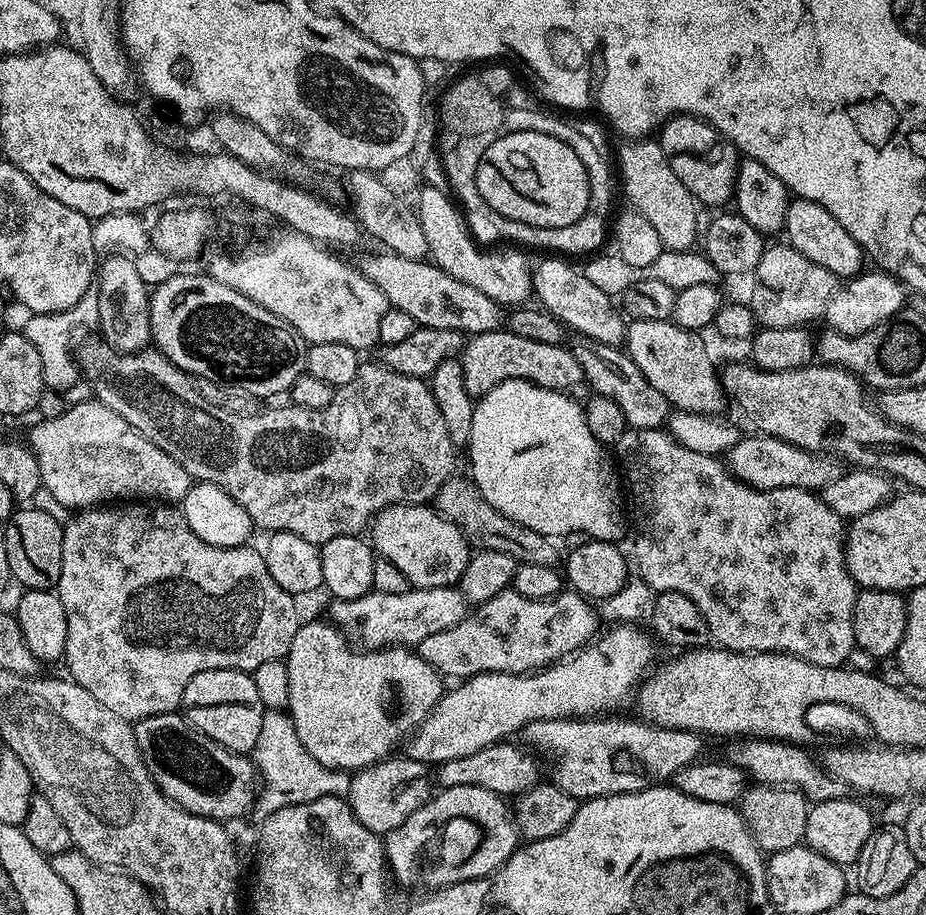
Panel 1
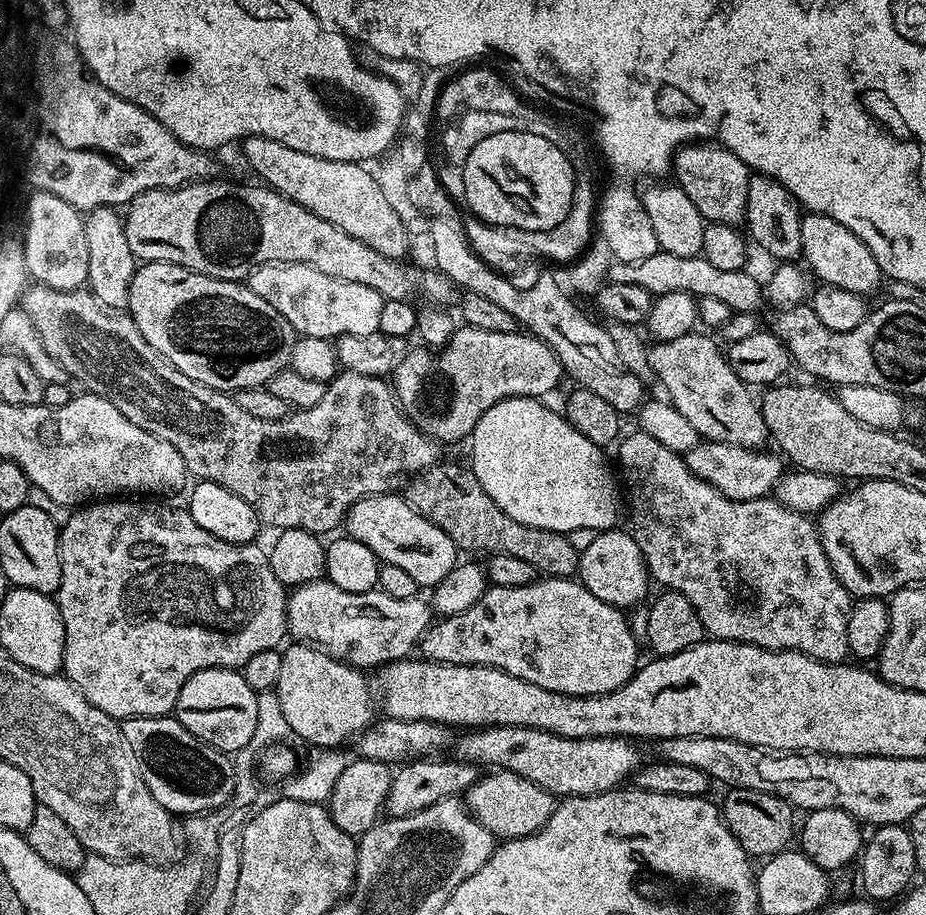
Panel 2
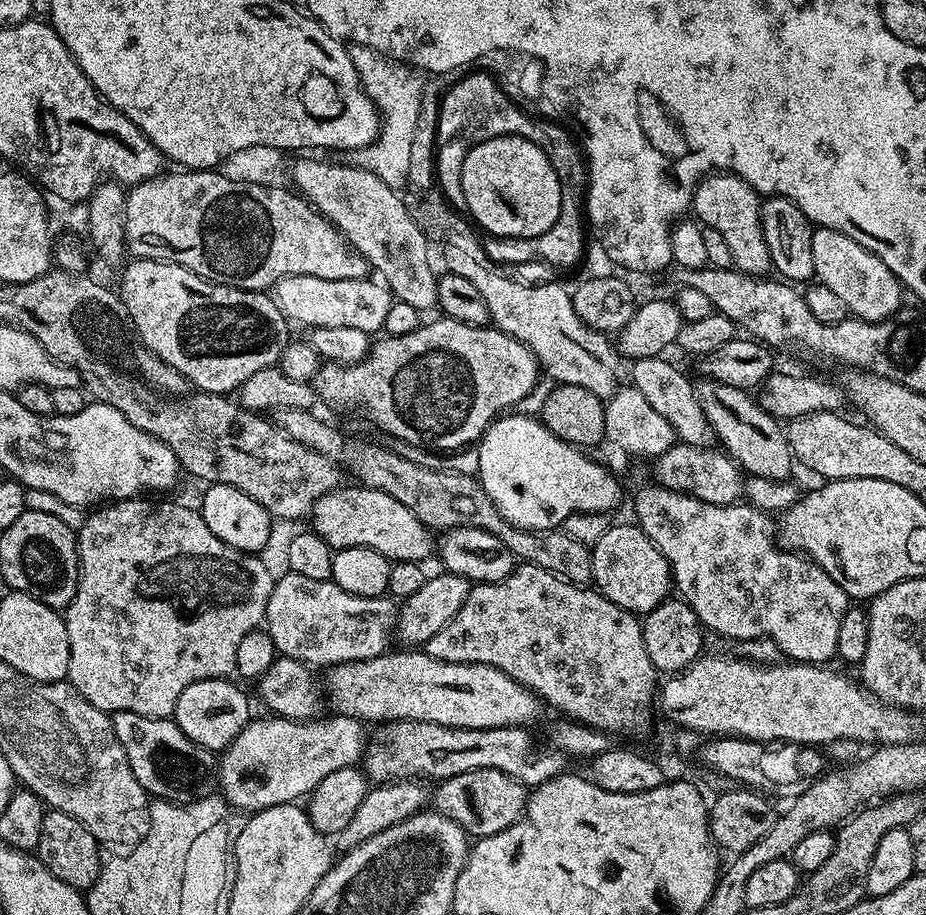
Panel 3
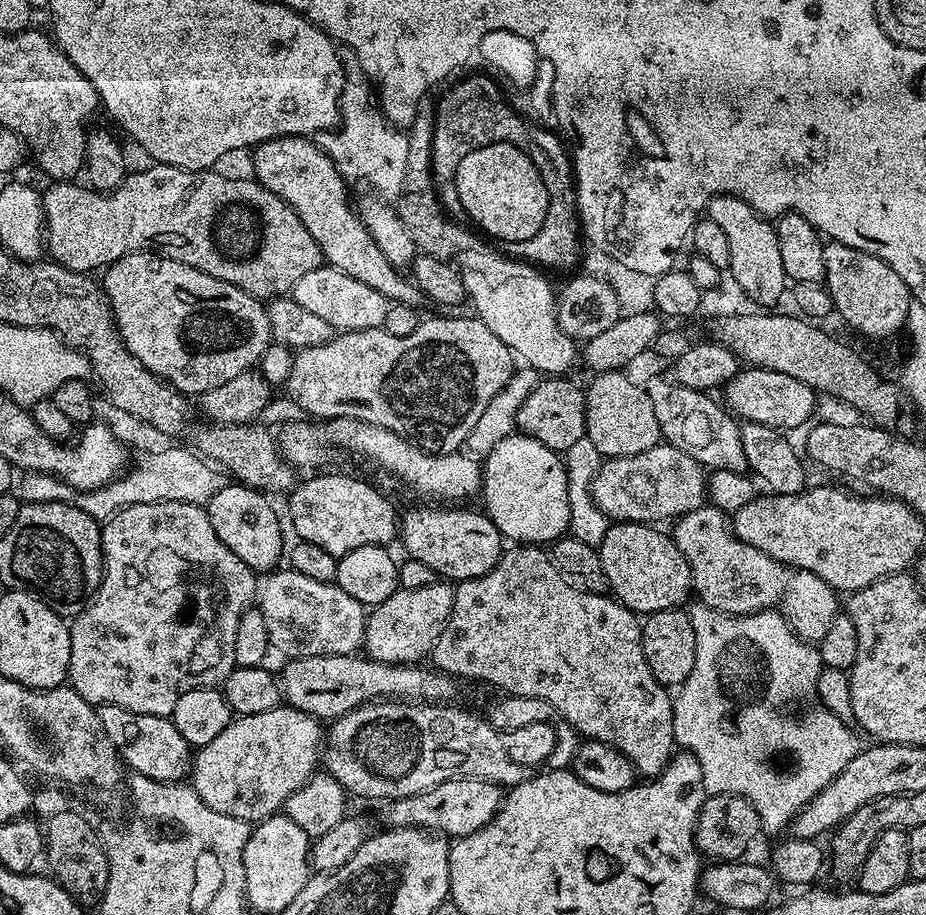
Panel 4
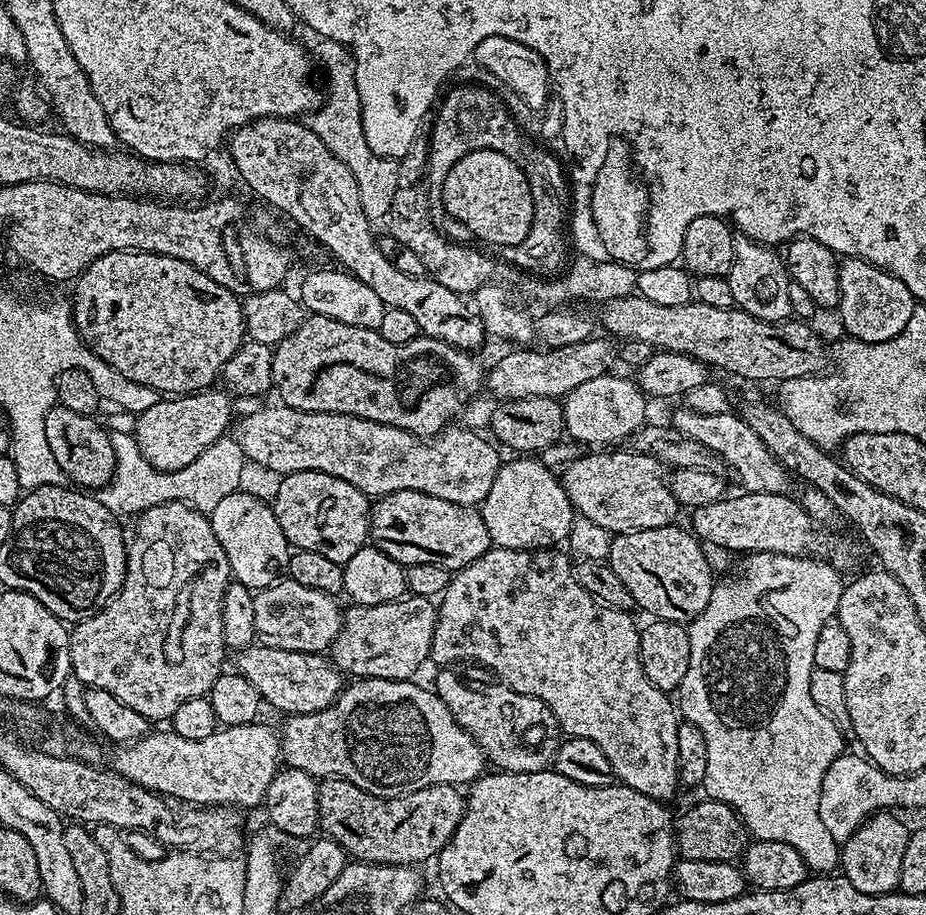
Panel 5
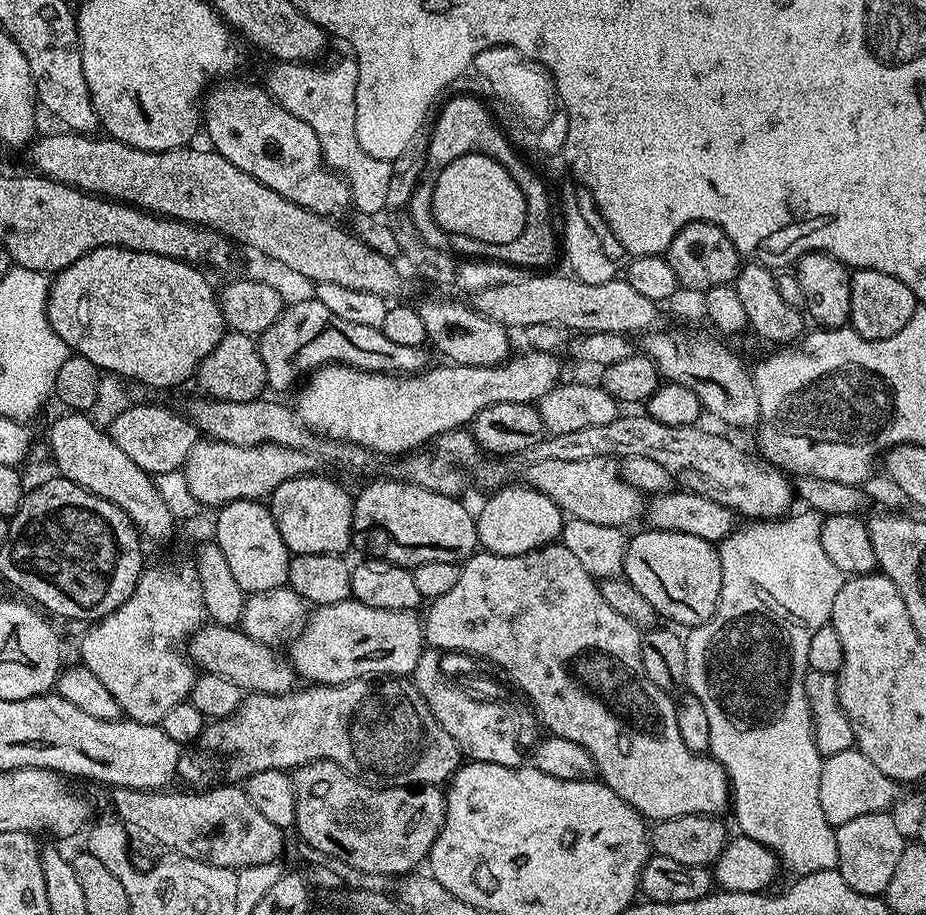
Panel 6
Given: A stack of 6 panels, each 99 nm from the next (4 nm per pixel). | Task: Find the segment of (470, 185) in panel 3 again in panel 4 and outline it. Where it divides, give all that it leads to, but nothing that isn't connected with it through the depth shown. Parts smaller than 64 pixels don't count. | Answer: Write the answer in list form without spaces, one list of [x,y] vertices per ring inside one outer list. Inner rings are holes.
[[[494,144],[470,150],[457,166],[455,186],[464,207],[463,215],[469,216],[482,231],[505,245],[534,238],[546,222],[548,195],[542,174],[522,150],[513,144]]]

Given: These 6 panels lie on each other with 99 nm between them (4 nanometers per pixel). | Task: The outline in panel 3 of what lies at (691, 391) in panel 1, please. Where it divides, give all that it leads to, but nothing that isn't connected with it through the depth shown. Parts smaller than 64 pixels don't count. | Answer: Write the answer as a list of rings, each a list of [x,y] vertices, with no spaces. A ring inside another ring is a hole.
[[[711,378],[695,385],[696,397],[714,430],[719,447],[727,452],[748,476],[789,479],[794,457],[785,425],[762,407],[755,395],[745,389],[720,384]]]

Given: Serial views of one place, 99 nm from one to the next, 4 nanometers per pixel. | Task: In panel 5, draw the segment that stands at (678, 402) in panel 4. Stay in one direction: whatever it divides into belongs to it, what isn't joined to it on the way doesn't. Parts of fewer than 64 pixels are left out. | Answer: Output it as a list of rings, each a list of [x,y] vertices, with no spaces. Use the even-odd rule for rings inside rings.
[[[681,406],[672,416],[671,427],[683,439],[692,441],[693,445],[705,448],[708,452],[713,452],[724,464],[729,464],[736,471],[736,476],[740,479],[740,488],[746,492],[765,492],[766,494],[788,494],[793,490],[793,477],[783,464],[779,464],[774,458],[774,454],[754,434],[754,430],[744,420],[743,415],[734,414],[729,410],[722,414],[698,414],[694,409]]]

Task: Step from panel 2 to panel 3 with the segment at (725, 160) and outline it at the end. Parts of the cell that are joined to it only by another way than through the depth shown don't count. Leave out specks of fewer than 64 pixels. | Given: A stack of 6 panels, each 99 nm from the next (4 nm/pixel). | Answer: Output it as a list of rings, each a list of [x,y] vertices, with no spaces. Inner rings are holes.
[[[716,172],[700,181],[696,193],[692,195],[691,211],[704,228],[713,228],[722,234],[732,255],[732,267],[737,272],[764,278],[772,268],[772,259],[770,250],[766,250],[766,234],[762,234],[761,203],[760,193],[740,176],[735,176],[733,172]]]

